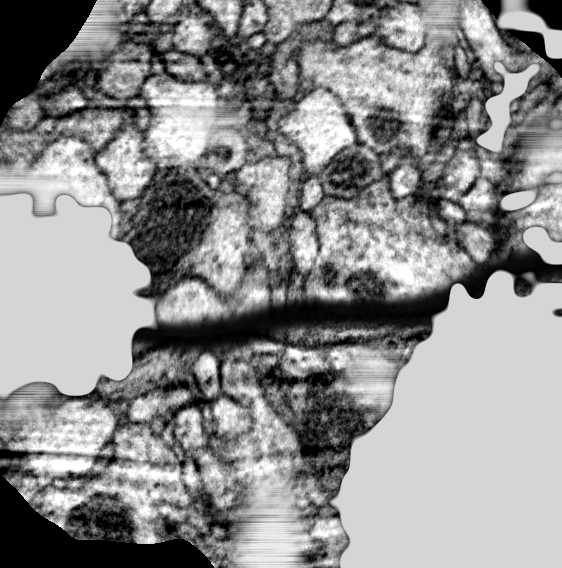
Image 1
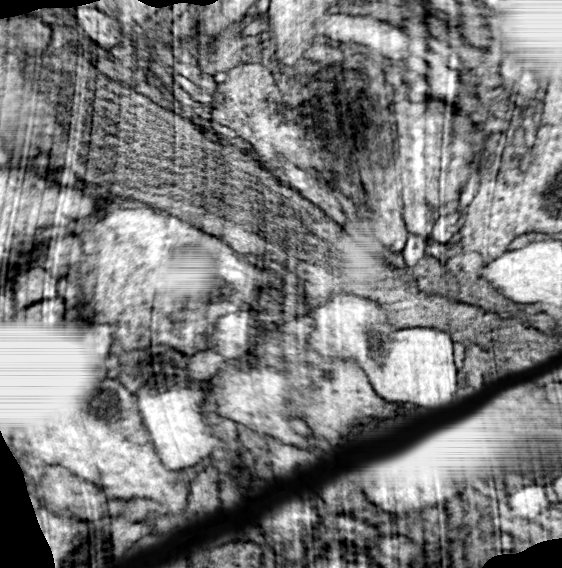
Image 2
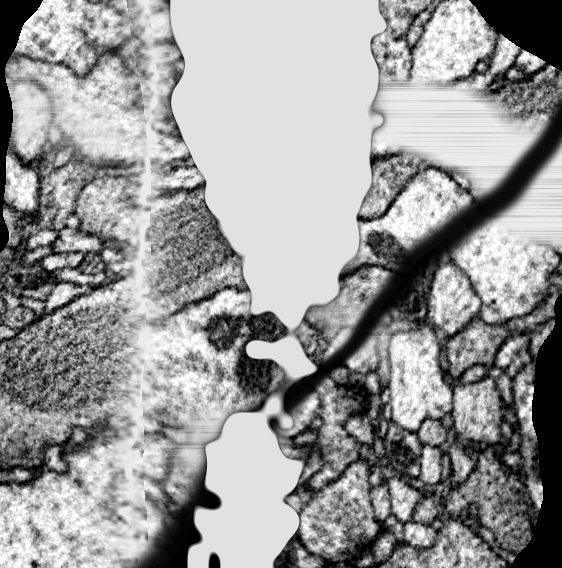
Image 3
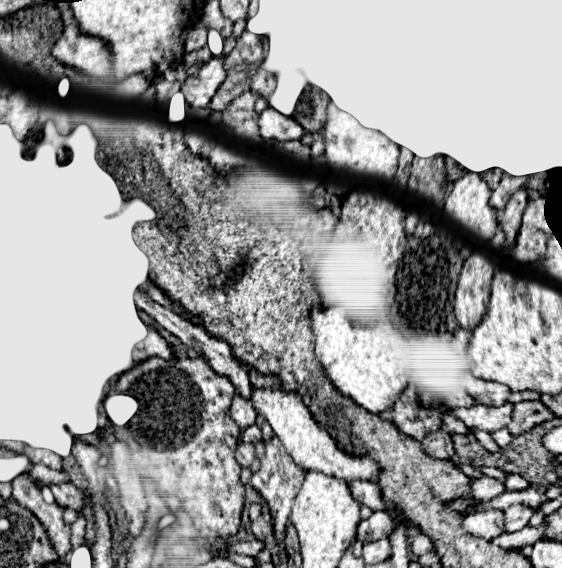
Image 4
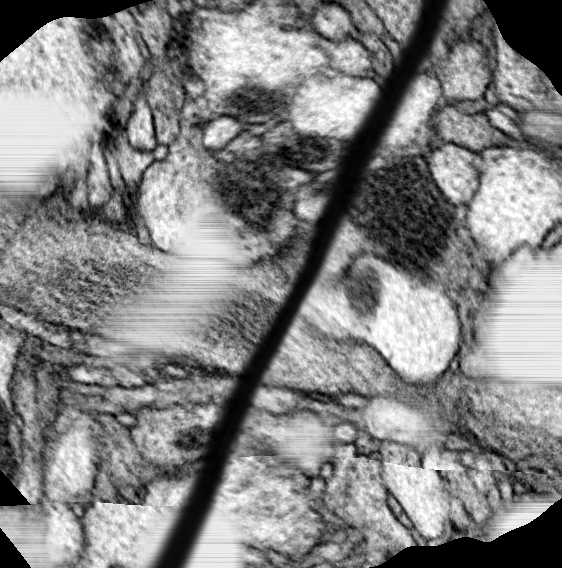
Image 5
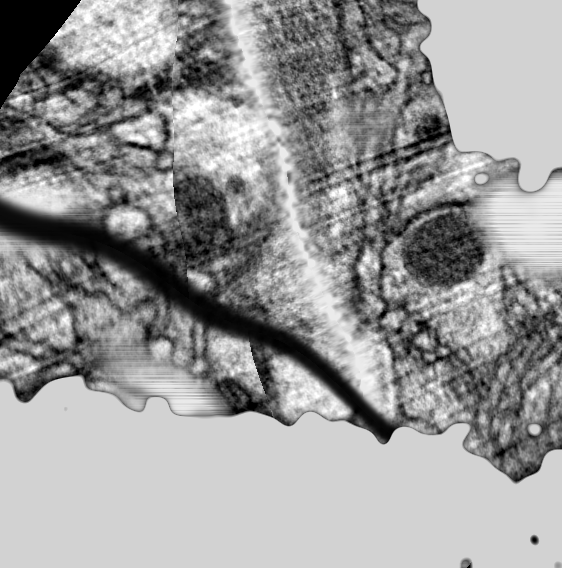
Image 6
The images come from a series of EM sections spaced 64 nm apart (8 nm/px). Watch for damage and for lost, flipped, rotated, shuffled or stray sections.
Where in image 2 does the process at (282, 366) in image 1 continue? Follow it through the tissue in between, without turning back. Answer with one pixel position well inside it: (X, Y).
(305, 183)

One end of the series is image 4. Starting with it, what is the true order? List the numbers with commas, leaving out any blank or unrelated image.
4, 6, 5, 3, 2, 1

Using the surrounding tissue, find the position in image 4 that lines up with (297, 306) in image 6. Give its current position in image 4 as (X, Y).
(280, 294)

